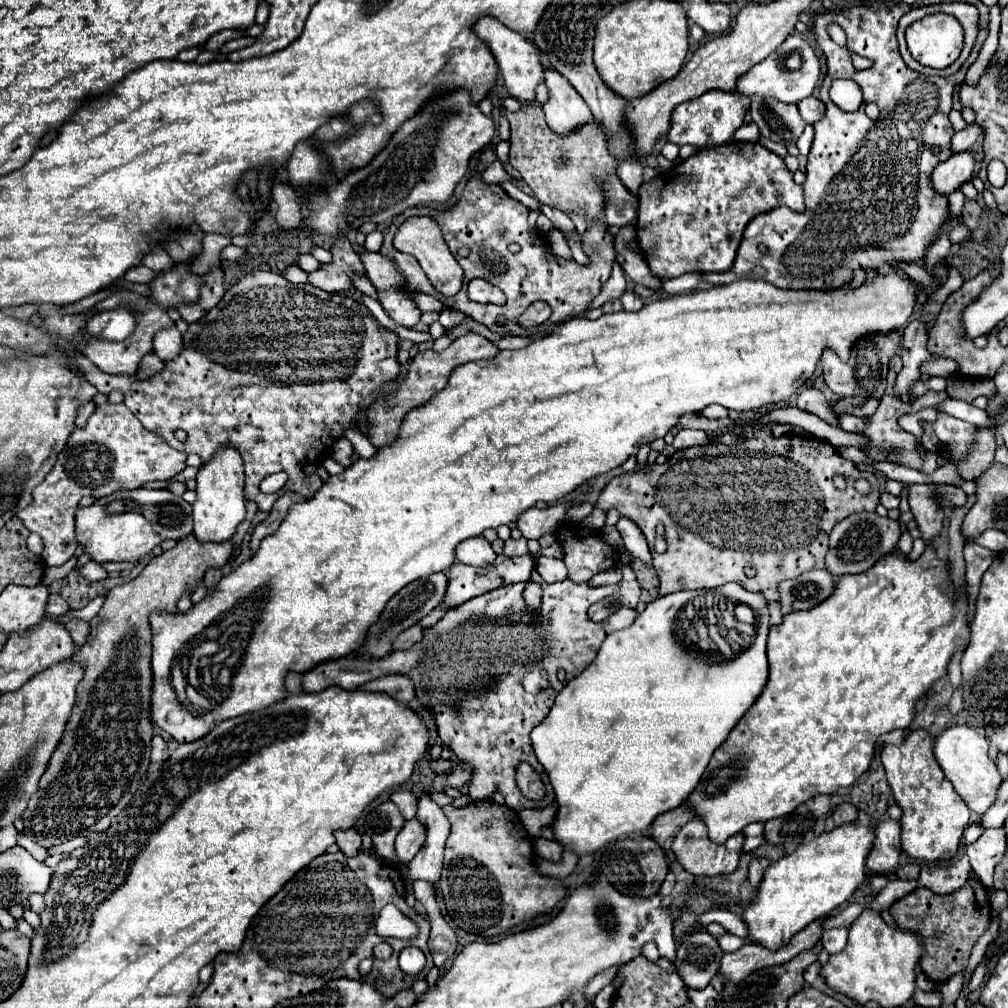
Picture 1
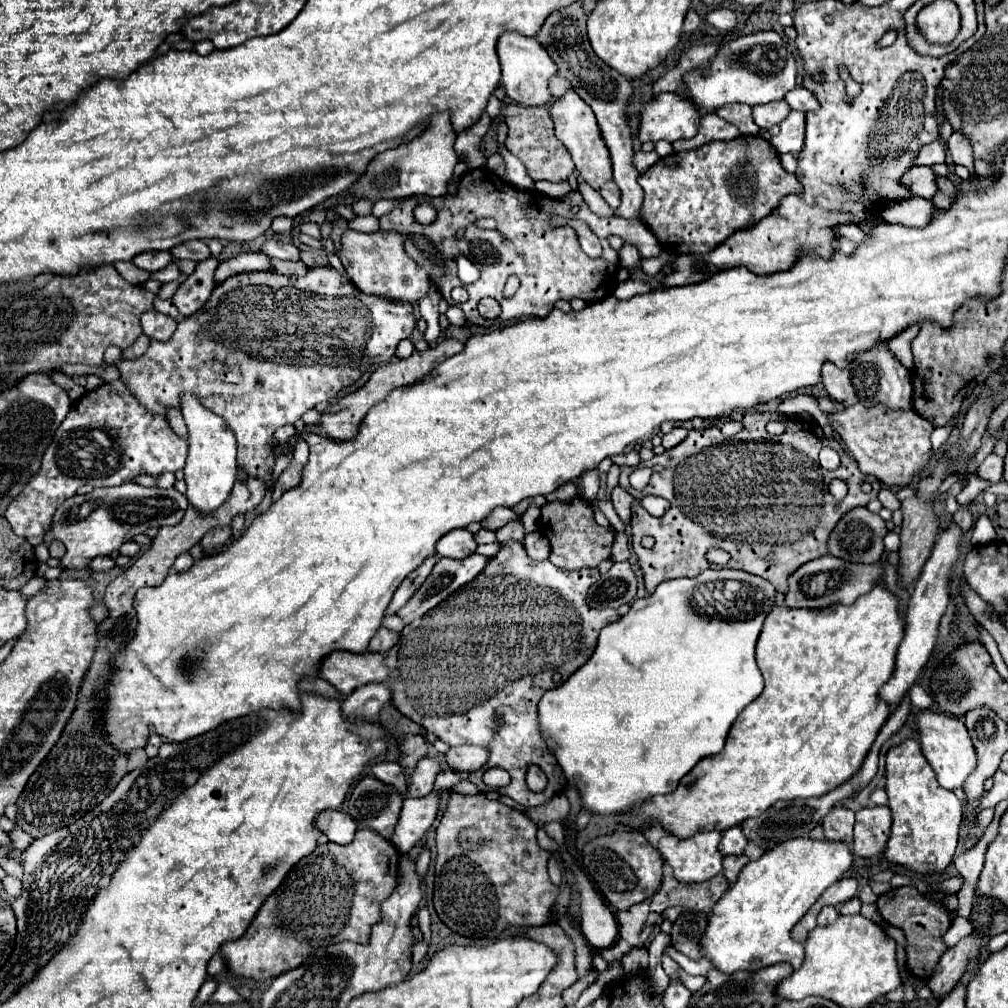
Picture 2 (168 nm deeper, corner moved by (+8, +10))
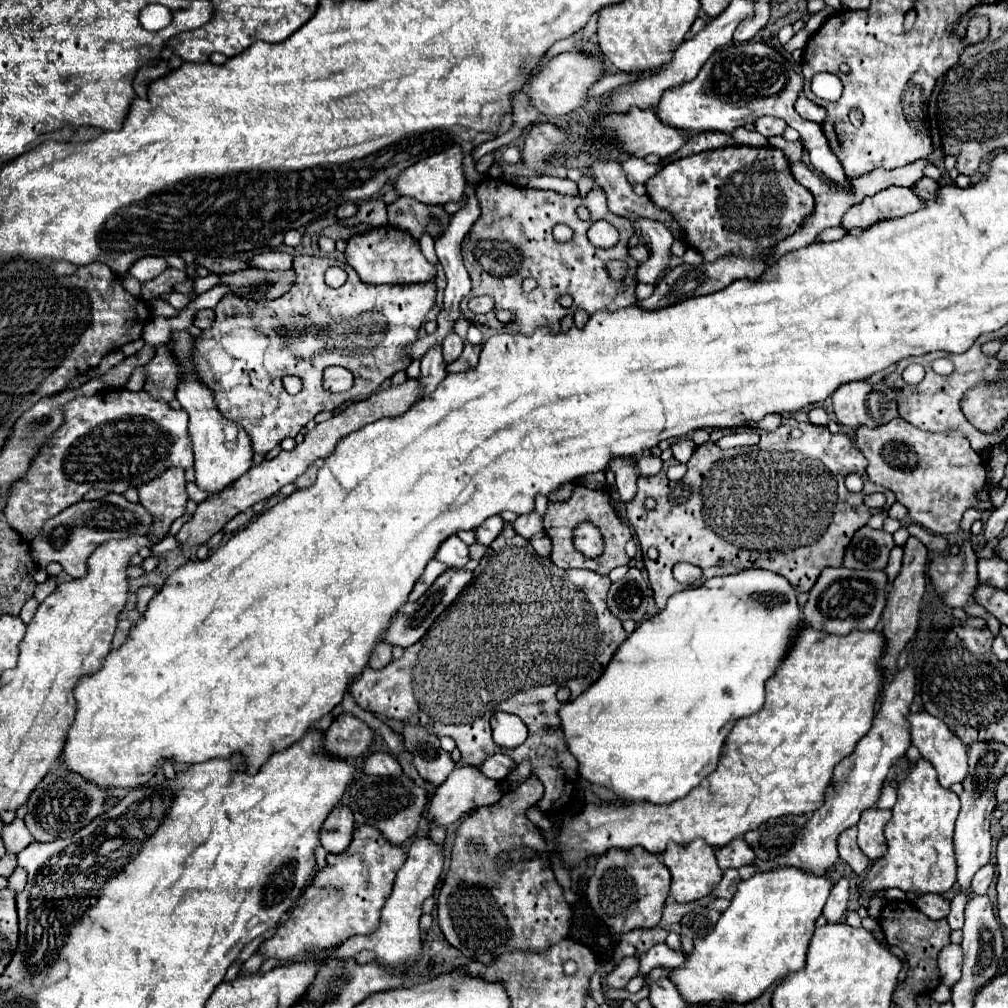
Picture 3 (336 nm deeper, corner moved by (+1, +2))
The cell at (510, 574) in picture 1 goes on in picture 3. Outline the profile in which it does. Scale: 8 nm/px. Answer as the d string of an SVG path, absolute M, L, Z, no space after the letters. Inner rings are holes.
M448 568L444 574L438 576L438 580L432 584L432 588L418 598L418 602L414 602L414 604L406 602L406 604L396 612L396 616L392 618L392 628L388 628L388 632L384 634L384 640L386 640L388 644L392 644L392 646L398 644L398 646L402 646L402 648L408 648L408 646L412 646L414 642L418 642L418 640L424 636L424 632L432 626L432 622L454 602L454 598L468 586L468 582L470 582L472 578L474 578L474 572L472 572L472 570L466 570L466 568L462 568L462 570Z

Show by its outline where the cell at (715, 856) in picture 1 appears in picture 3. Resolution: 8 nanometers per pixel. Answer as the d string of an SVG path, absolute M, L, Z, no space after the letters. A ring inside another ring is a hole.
M702 838L692 840L690 844L678 846L678 844L670 844L666 848L666 852L662 854L664 864L668 866L670 874L672 874L672 888L670 894L676 898L676 902L692 902L692 900L700 900L704 896L708 896L712 892L712 888L722 880L722 870L716 862L716 854L714 848L710 844L706 844Z

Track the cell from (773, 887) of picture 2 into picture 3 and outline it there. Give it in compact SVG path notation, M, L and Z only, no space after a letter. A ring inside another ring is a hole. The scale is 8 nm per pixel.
M794 866L756 872L752 878L742 880L730 906L722 912L712 934L706 936L704 942L696 942L694 952L686 956L686 964L674 968L670 980L676 984L680 994L684 994L684 1000L688 1004L710 1000L750 1002L752 998L758 998L776 980L804 970L808 942L814 934L814 922L822 914L832 886L834 882L830 874L812 874Z

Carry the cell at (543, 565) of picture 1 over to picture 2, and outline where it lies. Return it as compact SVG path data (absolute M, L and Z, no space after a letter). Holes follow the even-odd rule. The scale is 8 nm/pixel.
M529 532L523 540L529 558L547 560L549 558L549 540L541 532Z

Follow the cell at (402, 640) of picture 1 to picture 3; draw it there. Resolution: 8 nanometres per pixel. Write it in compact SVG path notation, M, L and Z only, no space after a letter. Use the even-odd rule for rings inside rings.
M378 642L370 658L370 668L384 668L390 662L392 662L392 646L388 642Z

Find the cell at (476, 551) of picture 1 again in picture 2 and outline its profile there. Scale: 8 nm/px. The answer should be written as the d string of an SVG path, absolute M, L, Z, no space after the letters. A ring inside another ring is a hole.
M459 528L459 530L451 530L449 534L445 534L445 538L439 538L435 546L435 554L463 560L475 552L475 546L477 542L473 540L473 534L467 532L465 528Z

